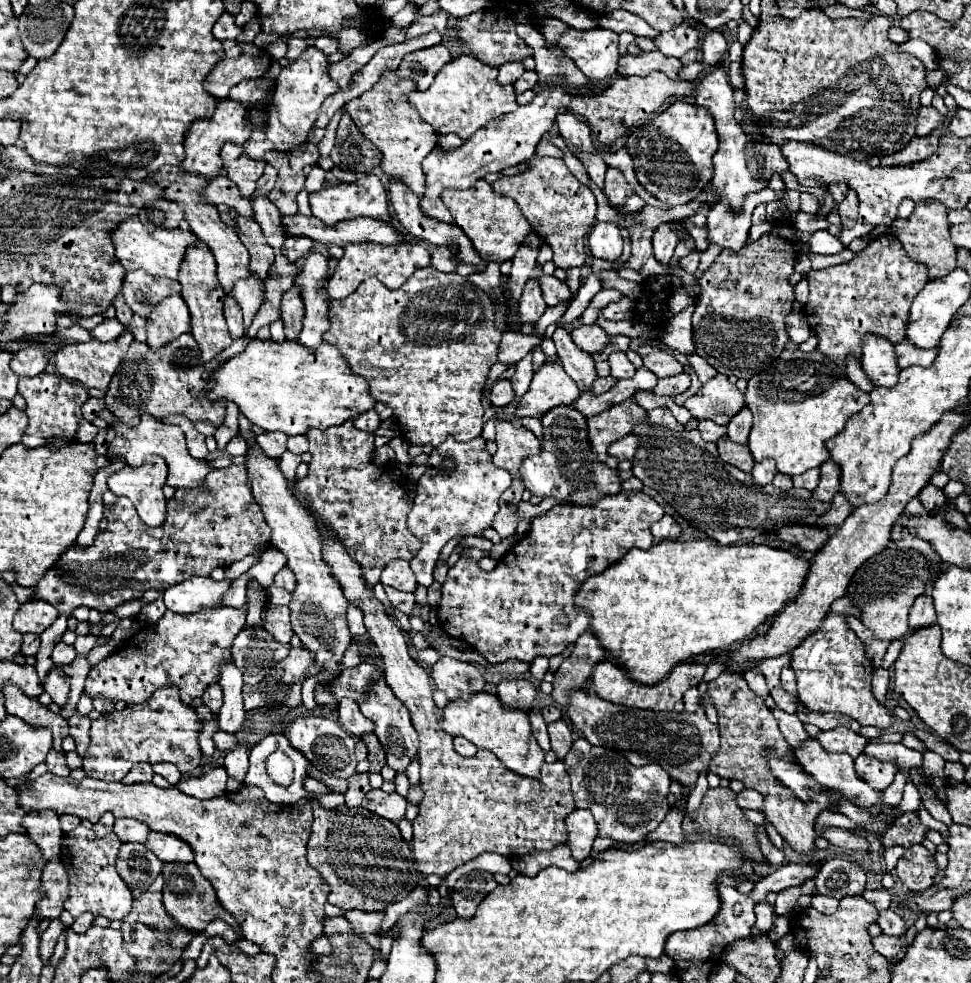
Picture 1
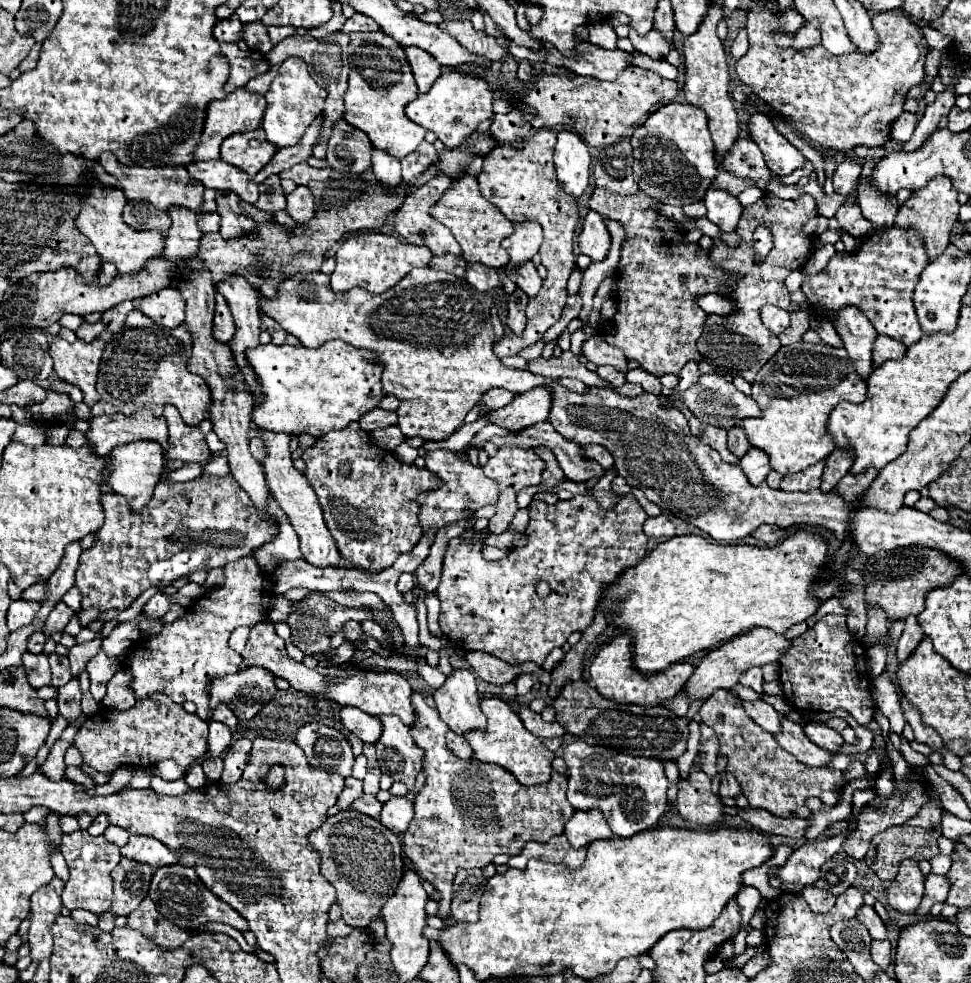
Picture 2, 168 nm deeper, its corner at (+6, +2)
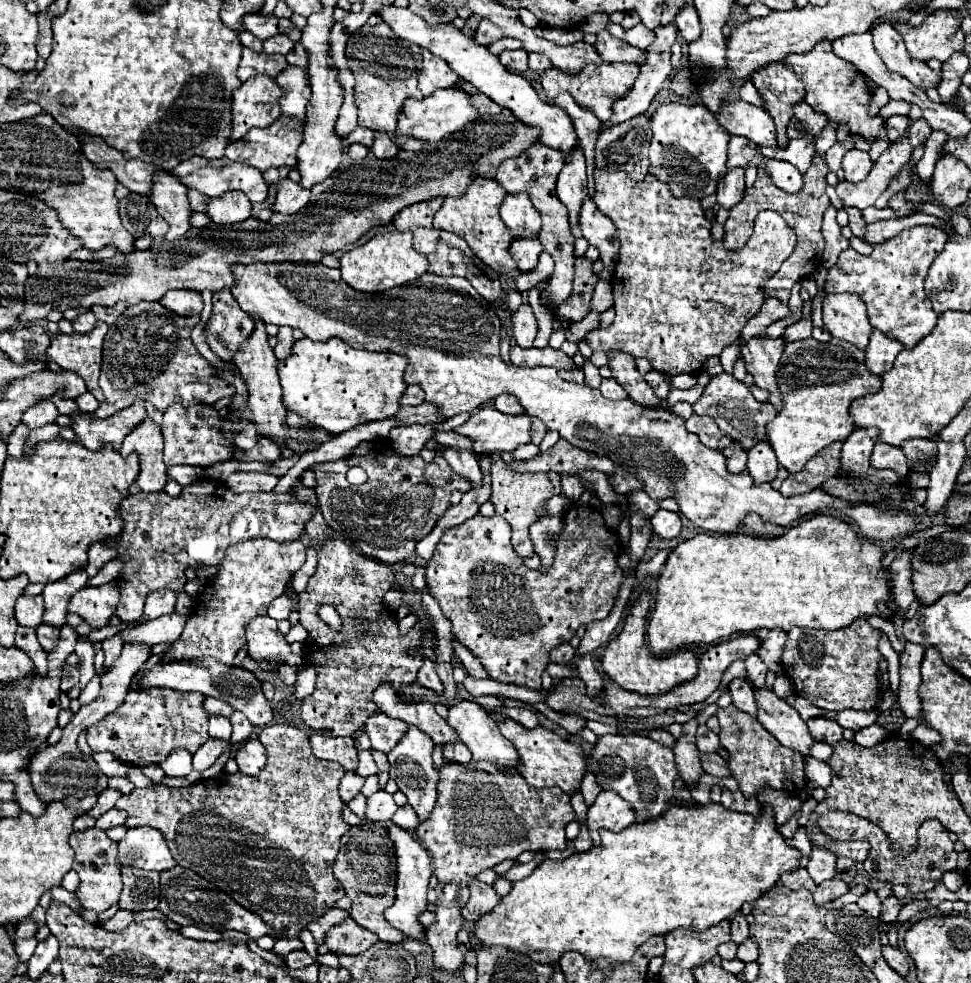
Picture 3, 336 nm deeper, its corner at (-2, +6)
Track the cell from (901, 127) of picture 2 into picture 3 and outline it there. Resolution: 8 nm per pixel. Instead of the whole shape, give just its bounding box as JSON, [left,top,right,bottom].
[884,115,910,143]

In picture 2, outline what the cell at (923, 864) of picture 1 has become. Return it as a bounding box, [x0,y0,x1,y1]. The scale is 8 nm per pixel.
[886,861,924,913]

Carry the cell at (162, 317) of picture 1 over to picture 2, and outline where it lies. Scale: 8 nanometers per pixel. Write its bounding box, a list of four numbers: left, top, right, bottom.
[136,287,184,329]

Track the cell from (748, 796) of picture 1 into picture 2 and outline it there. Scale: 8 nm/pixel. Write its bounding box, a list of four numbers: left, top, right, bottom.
[720,773,742,797]

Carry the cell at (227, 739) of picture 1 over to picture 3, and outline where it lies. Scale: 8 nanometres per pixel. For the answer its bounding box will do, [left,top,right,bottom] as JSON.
[88,689,210,765]

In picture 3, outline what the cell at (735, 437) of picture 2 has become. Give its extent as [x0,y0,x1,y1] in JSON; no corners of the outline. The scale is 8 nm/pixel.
[722,443,748,473]

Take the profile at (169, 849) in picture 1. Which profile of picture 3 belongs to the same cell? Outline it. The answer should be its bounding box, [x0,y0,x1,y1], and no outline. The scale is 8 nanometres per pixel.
[118,827,176,871]

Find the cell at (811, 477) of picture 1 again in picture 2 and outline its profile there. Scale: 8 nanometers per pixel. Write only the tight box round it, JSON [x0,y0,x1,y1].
[780,461,824,491]

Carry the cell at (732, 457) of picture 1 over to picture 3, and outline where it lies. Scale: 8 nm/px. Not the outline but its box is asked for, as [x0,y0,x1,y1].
[686,415,732,451]

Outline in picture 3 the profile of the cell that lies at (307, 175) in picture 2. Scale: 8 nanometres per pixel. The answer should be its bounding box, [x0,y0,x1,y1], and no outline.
[263,166,296,186]

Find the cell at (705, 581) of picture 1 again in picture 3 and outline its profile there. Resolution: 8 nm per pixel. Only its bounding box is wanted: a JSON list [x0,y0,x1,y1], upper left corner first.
[648,515,896,655]

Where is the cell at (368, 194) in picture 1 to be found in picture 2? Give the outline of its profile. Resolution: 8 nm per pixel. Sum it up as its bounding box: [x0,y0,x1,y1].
[288,185,316,223]

